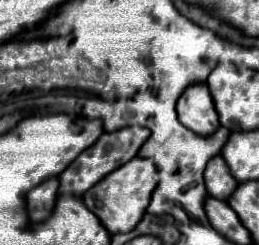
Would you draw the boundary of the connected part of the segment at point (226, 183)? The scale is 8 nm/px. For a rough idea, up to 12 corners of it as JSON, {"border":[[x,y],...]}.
{"border":[[221,154],[207,164],[207,194],[227,200],[237,188]]}

